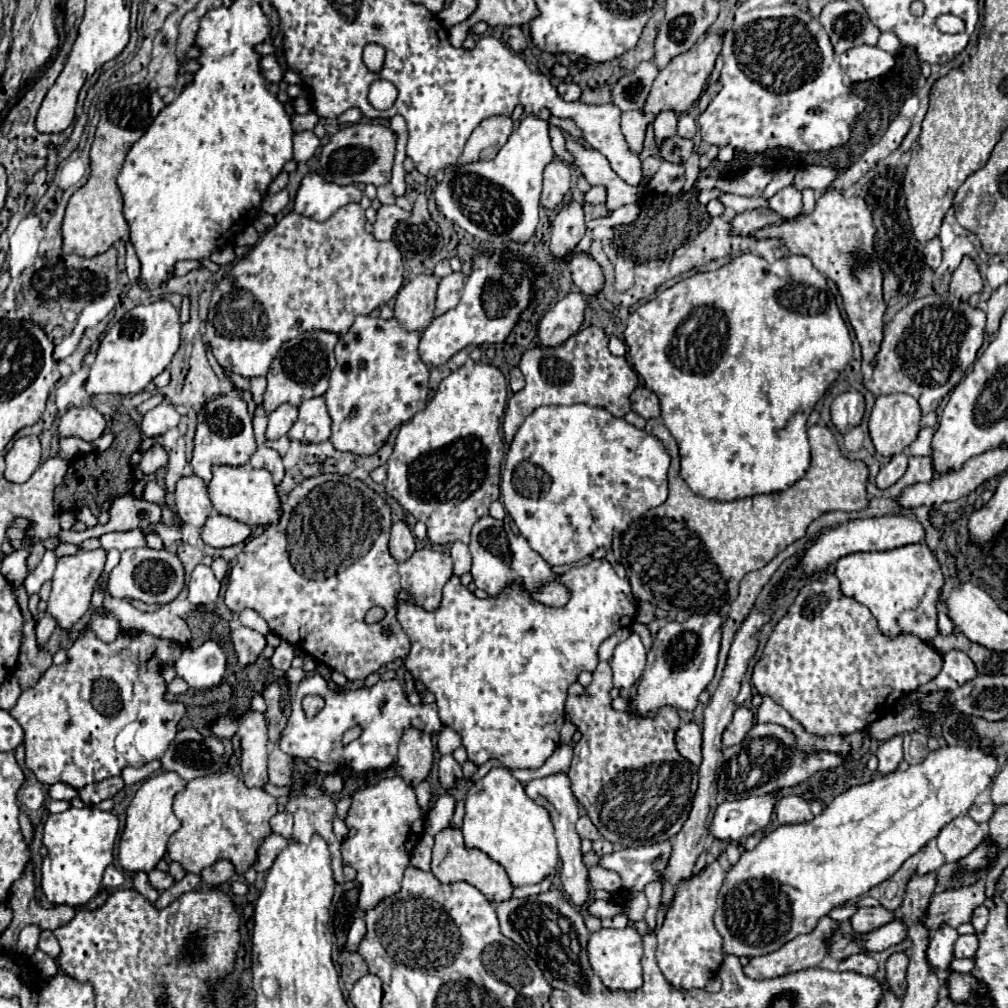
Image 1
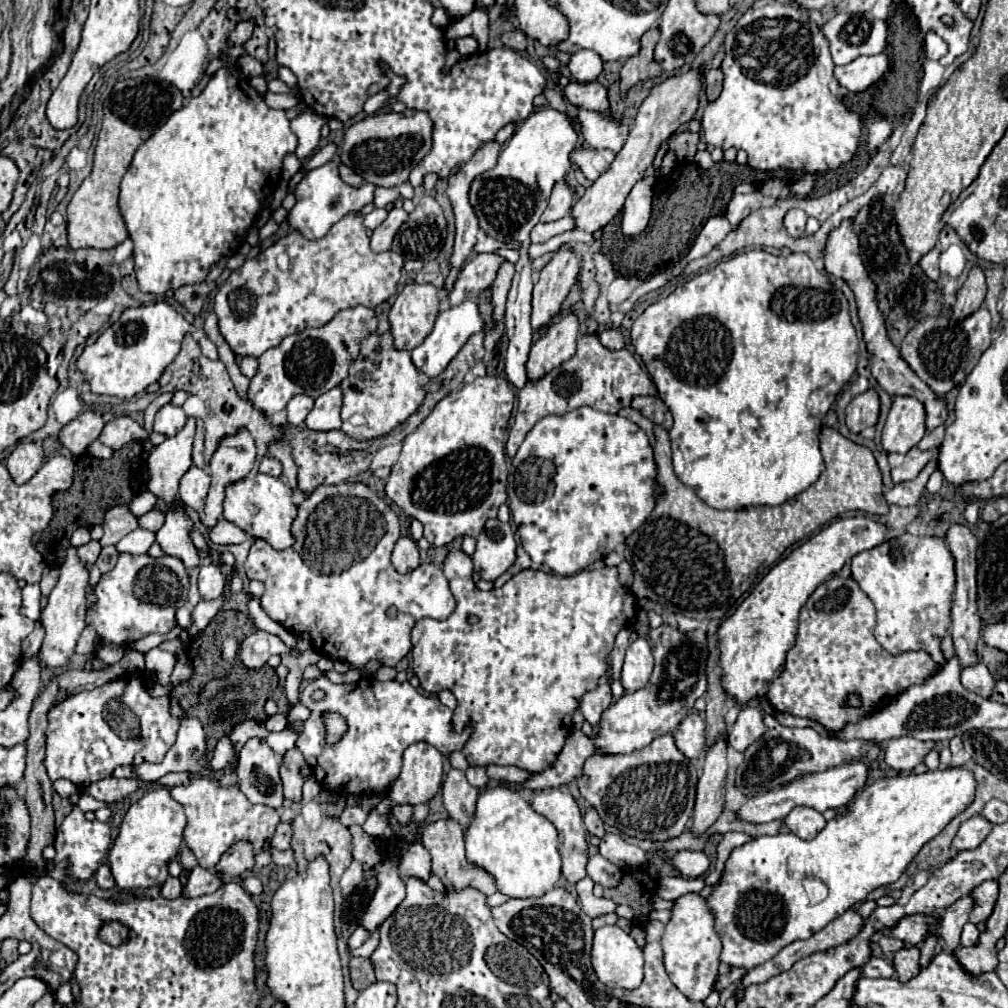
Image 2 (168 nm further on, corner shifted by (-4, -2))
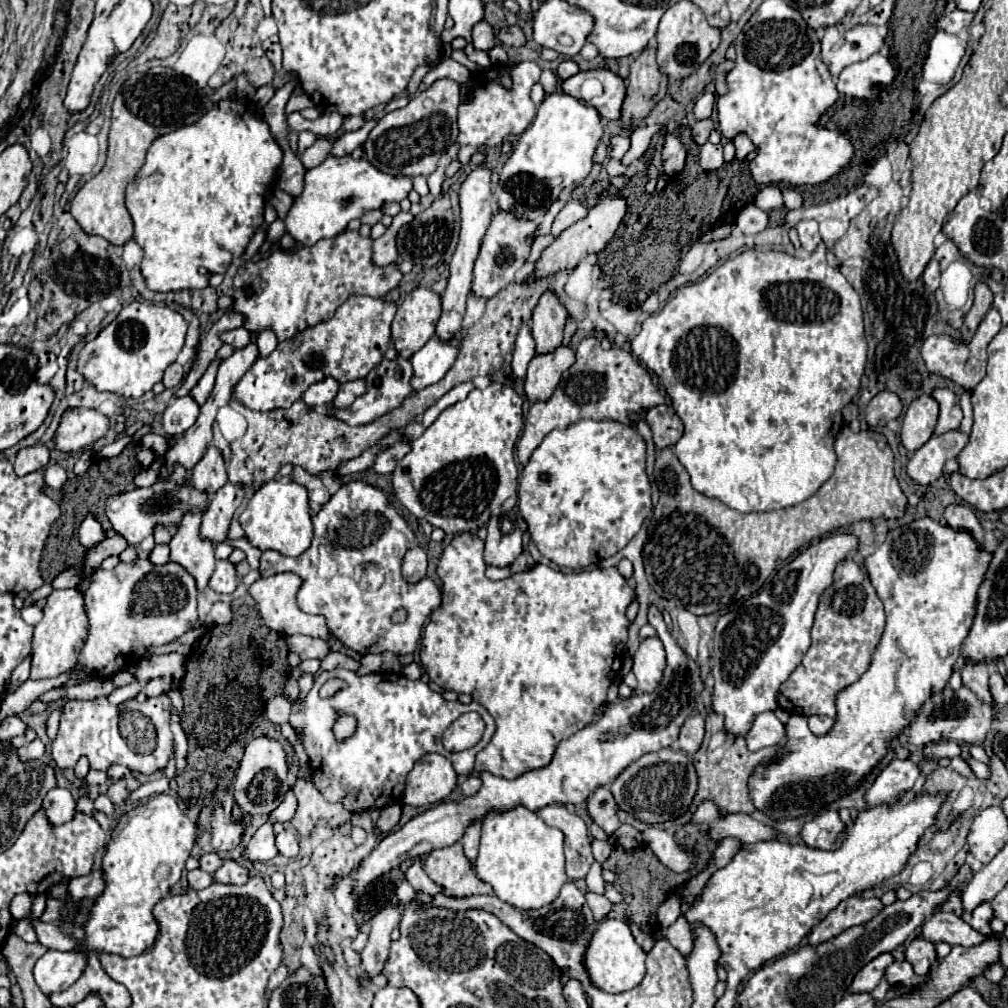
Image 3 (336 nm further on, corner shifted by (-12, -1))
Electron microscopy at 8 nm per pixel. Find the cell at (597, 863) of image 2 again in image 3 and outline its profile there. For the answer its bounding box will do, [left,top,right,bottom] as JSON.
[592,839,612,861]

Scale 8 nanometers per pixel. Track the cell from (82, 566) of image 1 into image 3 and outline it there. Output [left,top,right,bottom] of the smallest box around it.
[30,589,88,679]

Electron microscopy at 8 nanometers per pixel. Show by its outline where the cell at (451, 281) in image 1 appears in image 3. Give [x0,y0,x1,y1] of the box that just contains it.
[472,209,538,297]

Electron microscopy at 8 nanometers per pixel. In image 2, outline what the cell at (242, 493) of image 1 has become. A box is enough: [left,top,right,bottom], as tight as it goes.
[224,472,296,550]

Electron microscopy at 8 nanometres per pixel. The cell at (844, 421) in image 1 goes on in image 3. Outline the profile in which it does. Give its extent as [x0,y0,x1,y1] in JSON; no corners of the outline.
[866,391,902,427]

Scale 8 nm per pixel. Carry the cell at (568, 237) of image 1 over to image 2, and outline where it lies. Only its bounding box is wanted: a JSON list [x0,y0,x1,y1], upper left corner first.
[532,246,580,328]

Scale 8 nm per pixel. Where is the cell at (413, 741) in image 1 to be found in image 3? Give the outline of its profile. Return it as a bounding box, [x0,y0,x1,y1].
[404,753,458,807]

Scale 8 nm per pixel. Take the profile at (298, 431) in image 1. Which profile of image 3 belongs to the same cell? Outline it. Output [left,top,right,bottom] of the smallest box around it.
[332,379,366,409]

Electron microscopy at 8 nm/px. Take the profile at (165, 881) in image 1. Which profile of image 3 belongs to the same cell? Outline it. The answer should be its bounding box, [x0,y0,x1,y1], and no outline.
[200,853,224,871]

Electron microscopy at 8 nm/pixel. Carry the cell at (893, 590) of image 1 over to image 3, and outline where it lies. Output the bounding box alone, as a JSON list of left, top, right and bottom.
[748,517,992,821]

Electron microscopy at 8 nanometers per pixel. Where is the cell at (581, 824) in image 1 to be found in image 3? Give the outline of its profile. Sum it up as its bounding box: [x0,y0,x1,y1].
[588,787,622,835]

